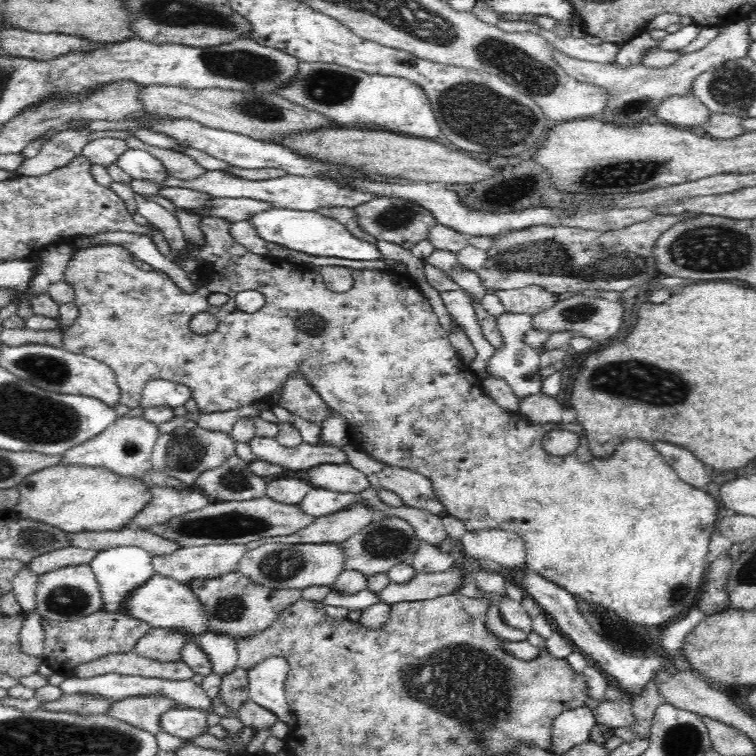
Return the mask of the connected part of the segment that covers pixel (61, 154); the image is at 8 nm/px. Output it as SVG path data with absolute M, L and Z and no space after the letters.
M66 129L56 133L42 144L37 155L25 159L22 166L18 164L18 168L12 171L21 176L42 176L56 168L62 168L70 164L72 158L82 155L82 148L92 134L85 129Z

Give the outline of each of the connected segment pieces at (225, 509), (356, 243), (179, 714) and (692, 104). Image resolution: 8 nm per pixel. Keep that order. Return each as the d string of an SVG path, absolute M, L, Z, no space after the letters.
M264 495L241 501L210 501L204 508L194 512L174 516L162 524L154 524L142 528L158 534L163 538L180 543L180 548L185 546L206 546L216 543L234 543L256 545L269 538L286 537L298 533L302 528L310 526L316 520L314 515L306 514L298 504L284 504Z
M276 207L268 210L254 213L248 220L256 229L258 236L266 242L274 242L298 252L306 253L312 256L342 258L348 260L383 260L380 251L375 245L375 241L368 237L359 237L354 232L348 230L343 224L340 224L333 218L324 216L320 211L301 211L292 209L277 209Z
M174 708L161 716L162 730L171 736L192 739L209 733L207 712L196 708Z
M693 93L684 96L669 96L658 105L655 115L665 124L676 126L704 126L712 114Z

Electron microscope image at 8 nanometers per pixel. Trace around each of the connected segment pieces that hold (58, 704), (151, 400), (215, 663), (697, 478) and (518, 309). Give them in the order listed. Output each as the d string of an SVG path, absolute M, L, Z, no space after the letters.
M62 694L56 700L43 702L38 708L87 715L88 713L106 713L114 701L102 695Z
M160 379L146 384L140 406L146 411L156 406L170 406L174 408L184 406L192 398L193 393L189 386Z
M208 631L204 636L196 639L196 643L210 657L213 672L223 677L238 667L237 642L239 638Z
M654 442L654 448L664 457L664 460L674 469L680 478L696 488L704 488L710 482L708 468L688 450L678 448L666 442Z
M526 286L522 289L498 290L494 294L500 298L505 311L512 314L524 314L534 317L543 310L558 304L558 295L546 293L538 286Z

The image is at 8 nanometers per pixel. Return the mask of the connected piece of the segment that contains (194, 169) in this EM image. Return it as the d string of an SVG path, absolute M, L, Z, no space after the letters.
M130 136L125 141L128 143L128 148L145 150L156 157L168 169L168 174L173 179L194 180L208 171L190 155L177 150L150 146L135 136Z

